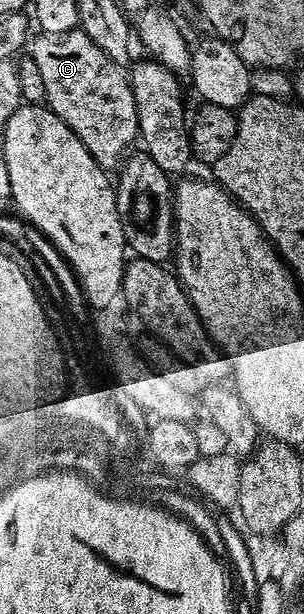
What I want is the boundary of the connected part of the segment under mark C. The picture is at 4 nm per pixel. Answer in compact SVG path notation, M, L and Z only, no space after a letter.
M74 30L63 34L41 32L37 34L37 37L35 36L31 40L31 48L33 46L31 55L35 60L35 65L39 66L40 77L43 78L46 91L44 103L76 134L79 142L83 142L91 158L95 158L95 162L99 162L101 168L116 169L122 163L126 153L134 147L133 140L135 144L139 136L135 95L129 85L126 69L115 63L110 56L103 54L83 31Z

